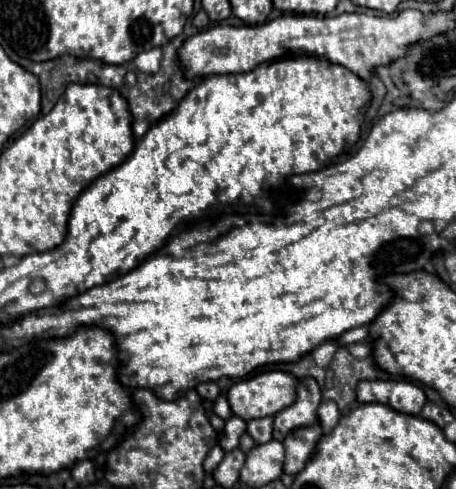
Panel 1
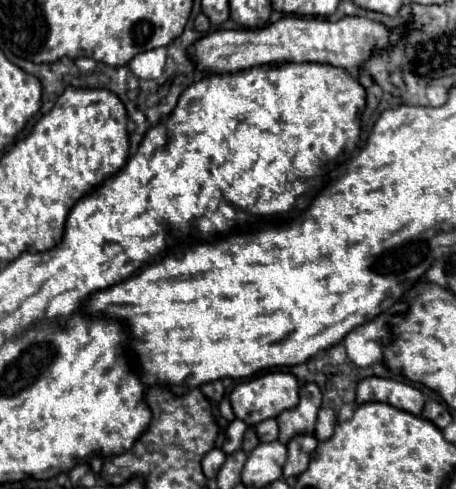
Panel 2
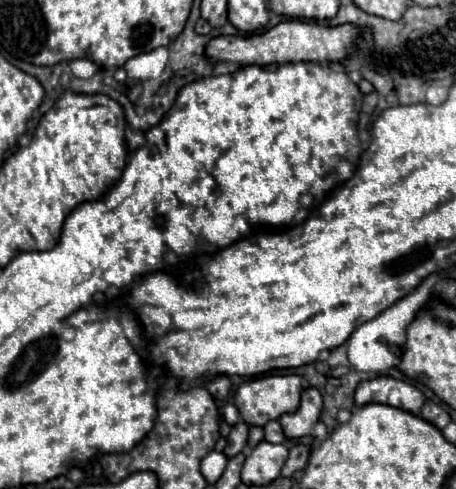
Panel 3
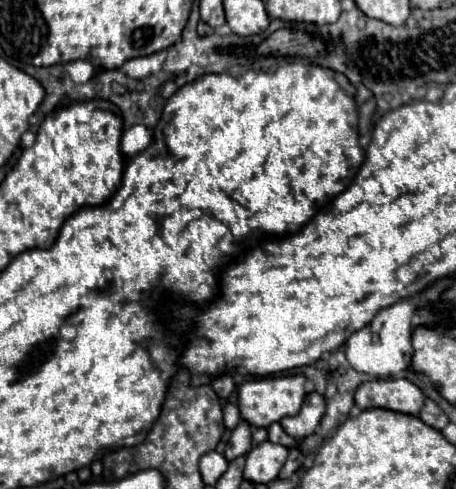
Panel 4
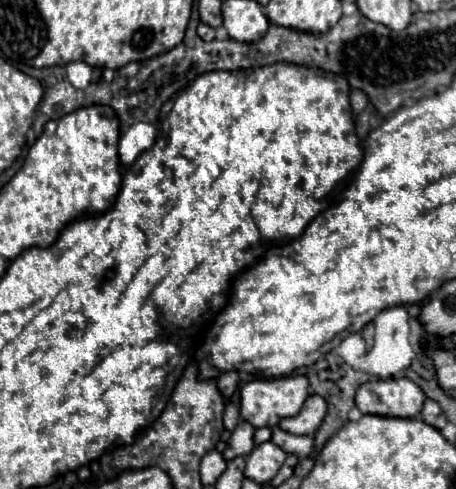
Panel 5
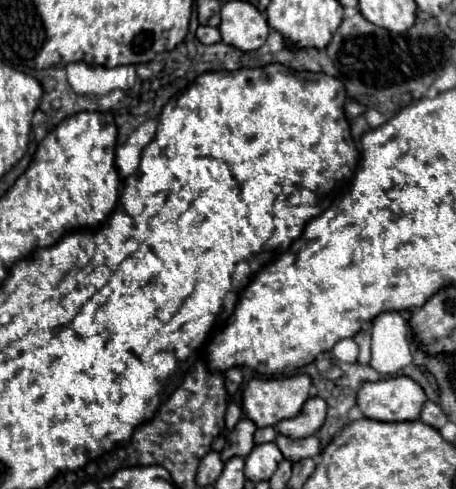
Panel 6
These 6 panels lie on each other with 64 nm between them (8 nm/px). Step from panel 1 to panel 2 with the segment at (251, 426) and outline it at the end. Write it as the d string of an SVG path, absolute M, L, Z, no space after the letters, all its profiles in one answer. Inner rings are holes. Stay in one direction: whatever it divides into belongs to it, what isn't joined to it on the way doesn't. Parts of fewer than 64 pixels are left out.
M274 418L262 420L260 424L254 426L254 432L256 432L256 436L258 436L260 442L264 442L264 440L276 440L276 438L278 438L278 426L276 426L276 420L274 420Z

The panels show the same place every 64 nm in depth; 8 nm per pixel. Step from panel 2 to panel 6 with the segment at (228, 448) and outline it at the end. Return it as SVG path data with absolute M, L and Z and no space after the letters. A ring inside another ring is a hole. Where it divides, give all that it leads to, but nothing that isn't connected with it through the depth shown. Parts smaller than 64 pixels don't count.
M242 418L236 424L236 428L230 432L224 450L220 452L222 460L226 462L232 456L246 458L248 452L252 452L252 448L254 448L254 432L256 432L256 424L252 420L248 420L248 418Z

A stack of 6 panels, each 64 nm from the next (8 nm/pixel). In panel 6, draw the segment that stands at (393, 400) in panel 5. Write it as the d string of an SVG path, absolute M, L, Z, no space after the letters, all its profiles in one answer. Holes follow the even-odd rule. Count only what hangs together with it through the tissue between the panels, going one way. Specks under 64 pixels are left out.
M408 376L382 378L362 384L358 390L358 406L364 416L382 422L416 420L424 402L424 390Z

